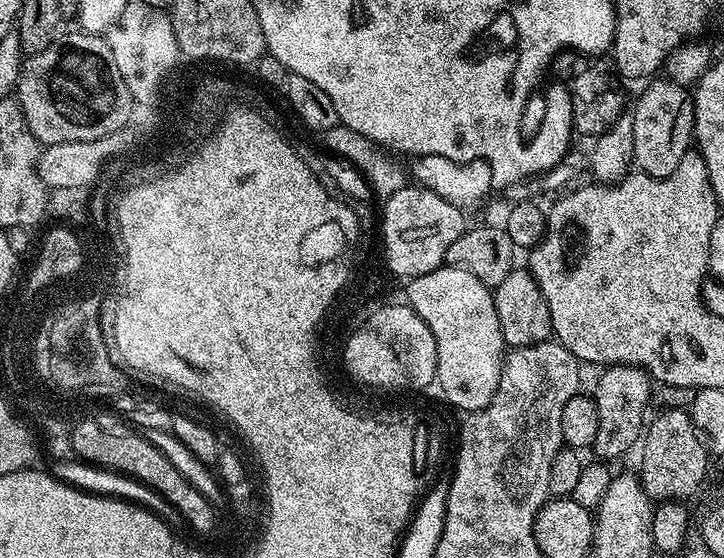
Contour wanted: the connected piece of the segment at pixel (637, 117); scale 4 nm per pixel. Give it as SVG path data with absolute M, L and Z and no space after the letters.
M656 78L636 100L636 108L631 109L634 118L634 150L632 159L635 167L646 176L666 178L674 174L678 162L694 144L694 110L689 89L675 80Z

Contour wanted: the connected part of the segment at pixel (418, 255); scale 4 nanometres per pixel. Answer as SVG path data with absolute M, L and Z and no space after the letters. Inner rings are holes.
M419 186L404 187L392 197L385 199L384 221L380 228L384 231L383 248L388 251L388 260L397 270L399 278L411 278L430 274L441 267L446 258L446 250L466 230L465 213L454 207L446 198Z

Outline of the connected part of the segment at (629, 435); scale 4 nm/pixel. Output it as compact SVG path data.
M614 364L603 369L601 377L595 380L594 399L598 406L598 438L594 438L591 451L601 461L611 462L624 456L632 447L637 447L646 428L644 411L652 396L654 381L651 376L635 364Z

